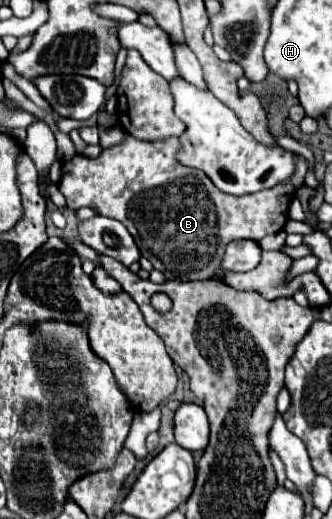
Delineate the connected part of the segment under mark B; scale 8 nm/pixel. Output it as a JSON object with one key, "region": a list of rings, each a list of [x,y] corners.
{"region":[[[127,135],[119,145],[103,149],[97,159],[75,155],[71,161],[63,163],[63,177],[59,181],[59,191],[65,195],[67,207],[73,211],[81,207],[91,207],[105,217],[121,221],[133,235],[141,255],[147,257],[153,269],[161,271],[165,279],[209,279],[213,271],[219,267],[219,259],[223,257],[223,251],[229,241],[235,239],[257,241],[285,227],[289,201],[304,183],[307,165],[305,159],[297,154],[295,173],[289,181],[273,189],[263,189],[259,193],[235,197],[219,191],[211,183],[211,179],[203,175],[203,171],[175,163],[177,149],[179,149],[177,137],[169,137],[163,141],[141,141]]]}

